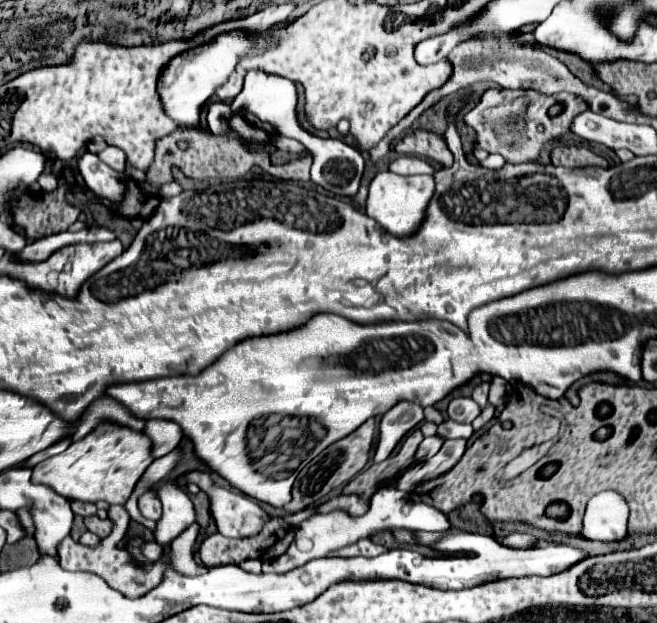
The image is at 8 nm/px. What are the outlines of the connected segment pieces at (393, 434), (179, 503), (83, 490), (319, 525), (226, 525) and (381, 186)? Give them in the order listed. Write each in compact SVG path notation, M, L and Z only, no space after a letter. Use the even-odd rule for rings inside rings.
M398 402L388 414L380 420L380 434L378 434L378 446L374 452L374 462L386 460L396 444L402 440L406 432L416 428L424 420L422 408L412 402Z
M166 480L164 484L160 484L156 488L156 496L162 502L164 514L162 520L158 522L162 534L154 538L156 542L160 542L160 546L164 546L170 544L180 532L184 532L194 522L194 506L188 494L180 490L180 486L174 480Z
M100 424L80 442L74 442L58 456L52 456L32 468L32 482L52 488L66 500L126 504L136 482L152 464L150 440L144 432L134 432L116 424Z
M384 486L380 488L372 500L370 500L369 512L360 516L360 518L352 518L346 512L330 512L330 514L318 515L314 514L294 527L295 538L290 544L288 552L276 560L268 560L262 564L262 572L276 572L276 574L284 574L290 572L298 566L304 566L310 560L322 558L326 554L330 554L332 550L338 550L342 546L348 546L360 538L368 538L378 530L390 530L390 528L410 529L410 530L426 530L426 532L446 532L450 530L450 522L448 516L444 512L440 512L438 508L432 508L430 504L424 502L412 502L410 496L402 490L398 490L396 486Z
M190 472L188 480L198 484L198 488L206 492L212 516L222 536L228 538L256 536L266 524L266 520L270 520L270 516L252 498L214 486L208 472ZM204 484L208 484L206 490Z
M390 170L378 172L374 180L370 182L370 192L366 200L366 214L374 218L384 230L388 230L394 236L408 236L408 232L416 232L424 210L432 198L434 190L434 178L432 176L398 176Z

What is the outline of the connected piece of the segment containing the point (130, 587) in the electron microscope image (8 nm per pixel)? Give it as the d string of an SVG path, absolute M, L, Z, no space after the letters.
M70 534L58 544L58 562L68 572L92 572L92 574L100 576L108 586L112 586L114 590L120 590L120 594L124 594L126 598L140 598L140 596L148 594L154 586L160 584L162 572L164 572L162 560L154 562L152 566L142 568L132 562L130 554L124 548L108 546L104 542L100 542L96 548L88 548L88 546L74 542Z

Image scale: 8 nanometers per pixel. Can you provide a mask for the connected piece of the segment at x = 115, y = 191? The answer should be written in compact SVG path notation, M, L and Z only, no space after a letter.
M84 152L78 160L78 170L86 182L86 186L112 200L112 202L120 202L124 196L124 184L120 178L124 178L124 174L112 170L110 166L106 166L104 162L100 162L100 158L92 152Z

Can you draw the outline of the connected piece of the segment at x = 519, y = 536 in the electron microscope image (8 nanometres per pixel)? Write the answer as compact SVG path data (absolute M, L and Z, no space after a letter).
M512 532L510 536L500 538L500 544L508 546L508 548L532 548L536 542L538 542L536 536L524 534L524 532Z

